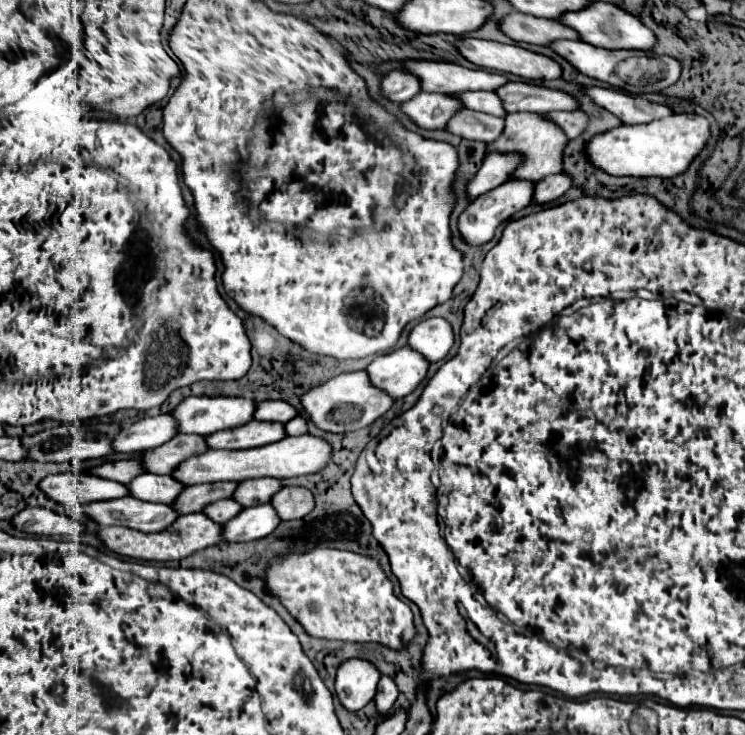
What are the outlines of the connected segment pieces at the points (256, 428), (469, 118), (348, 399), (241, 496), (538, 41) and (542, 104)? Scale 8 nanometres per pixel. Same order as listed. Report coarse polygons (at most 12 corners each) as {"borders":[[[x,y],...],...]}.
{"borders":[[[251,421],[207,435],[209,449],[251,449],[283,437],[281,423]],[[457,111],[445,131],[491,143],[503,129],[501,117]],[[365,371],[343,373],[299,397],[327,433],[371,425],[395,403]],[[247,479],[231,499],[263,505],[281,489],[279,479]],[[511,11],[499,29],[517,43],[551,45],[579,35],[559,21]],[[525,81],[495,93],[507,113],[577,109],[571,95]]]}

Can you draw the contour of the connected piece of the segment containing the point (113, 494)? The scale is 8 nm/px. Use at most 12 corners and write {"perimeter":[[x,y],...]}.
{"perimeter":[[71,471],[39,489],[63,507],[129,495],[123,483]]}

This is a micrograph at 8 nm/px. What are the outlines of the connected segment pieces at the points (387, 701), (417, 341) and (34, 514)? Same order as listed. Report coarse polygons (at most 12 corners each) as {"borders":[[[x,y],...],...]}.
{"borders":[[[381,677],[373,697],[377,713],[387,717],[399,691]],[[441,317],[417,323],[407,345],[429,363],[441,361],[455,339]],[[27,507],[11,519],[31,535],[75,535],[81,527],[67,515]]]}

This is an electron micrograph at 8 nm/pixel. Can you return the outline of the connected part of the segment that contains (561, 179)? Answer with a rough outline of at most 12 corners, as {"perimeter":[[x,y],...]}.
{"perimeter":[[549,175],[535,185],[533,203],[551,203],[569,187],[571,177]]}

